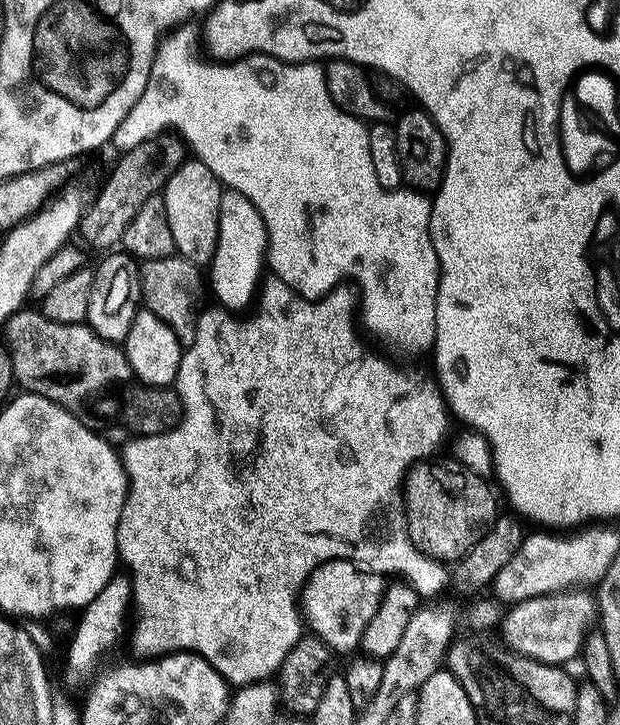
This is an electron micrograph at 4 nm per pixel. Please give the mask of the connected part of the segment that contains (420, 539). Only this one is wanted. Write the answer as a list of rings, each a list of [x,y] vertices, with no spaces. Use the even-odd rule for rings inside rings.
[[[425,462],[416,465],[408,473],[408,479],[404,481],[404,506],[408,513],[408,536],[416,549],[426,554],[431,560],[441,562],[459,562],[474,550],[484,535],[492,529],[492,525],[498,519],[496,512],[496,496],[487,479],[469,475],[466,480],[460,480],[456,472],[448,468],[439,468],[436,462]],[[444,484],[452,484],[452,492]]]

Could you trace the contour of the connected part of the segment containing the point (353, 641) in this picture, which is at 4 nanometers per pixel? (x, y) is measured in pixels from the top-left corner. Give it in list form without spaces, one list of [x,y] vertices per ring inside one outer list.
[[[332,560],[321,564],[306,582],[302,597],[302,615],[311,635],[317,636],[333,654],[352,652],[364,642],[366,626],[384,601],[385,577],[365,570],[350,560]]]

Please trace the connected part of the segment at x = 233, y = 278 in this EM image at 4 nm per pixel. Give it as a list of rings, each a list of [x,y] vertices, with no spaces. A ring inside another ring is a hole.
[[[231,190],[225,191],[222,200],[222,209],[219,211],[219,242],[218,242],[218,250],[215,252],[215,258],[212,260],[210,265],[210,271],[212,271],[212,276],[210,272],[210,286],[214,288],[214,292],[219,300],[217,300],[227,311],[231,312],[239,312],[238,310],[246,309],[252,302],[255,301],[257,294],[259,293],[259,289],[261,287],[264,274],[262,274],[264,268],[266,270],[267,263],[267,255],[268,255],[268,232],[265,230],[265,220],[262,219],[261,215],[258,214],[257,208],[254,206],[252,202],[248,198],[246,198],[240,192],[233,192]]]

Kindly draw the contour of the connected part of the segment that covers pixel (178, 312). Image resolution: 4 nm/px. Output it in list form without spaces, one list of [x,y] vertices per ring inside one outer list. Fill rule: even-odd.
[[[179,254],[170,258],[146,260],[140,264],[143,307],[158,314],[158,318],[162,318],[162,322],[166,322],[170,330],[174,330],[184,346],[192,344],[198,334],[196,323],[200,320],[202,311],[200,303],[204,300],[204,286],[206,290],[206,276],[200,272],[203,272],[201,265],[190,262]]]

